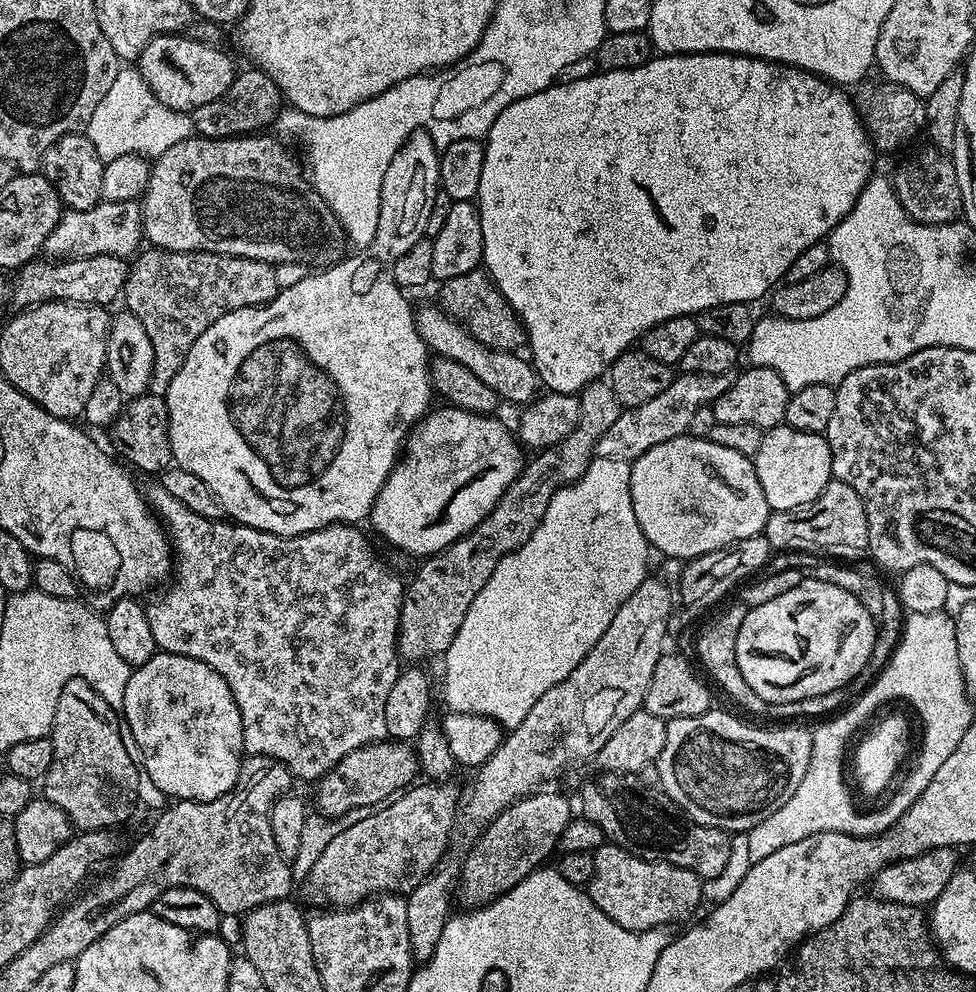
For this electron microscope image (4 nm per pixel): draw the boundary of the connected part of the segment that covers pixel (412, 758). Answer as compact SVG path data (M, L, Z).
M391 738L377 740L346 754L346 758L320 777L315 785L316 804L324 816L344 816L351 808L368 810L405 791L417 776L418 757L411 743Z

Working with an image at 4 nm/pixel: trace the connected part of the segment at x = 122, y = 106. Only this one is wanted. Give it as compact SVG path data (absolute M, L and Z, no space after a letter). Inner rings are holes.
M132 66L121 67L118 78L114 78L114 86L106 90L102 102L88 119L86 135L88 141L98 150L101 158L111 158L122 154L151 154L161 153L174 142L188 139L190 132L184 128L160 128L167 122L170 112L156 100L155 94L148 88L139 71Z

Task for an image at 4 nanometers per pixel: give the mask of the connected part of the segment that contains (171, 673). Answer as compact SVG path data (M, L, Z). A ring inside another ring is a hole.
M157 651L156 655L150 658L150 662L146 662L142 667L135 669L131 673L129 681L126 682L122 720L126 725L127 735L130 737L135 751L138 753L138 760L142 765L142 772L146 777L147 783L149 780L158 791L172 796L168 798L171 798L173 801L213 800L229 792L230 789L236 786L237 780L240 779L240 762L245 755L244 739L242 738L242 718L238 714L238 706L234 702L234 694L230 694L230 686L226 686L222 674L218 674L206 662L198 662L194 658L183 656L182 654Z

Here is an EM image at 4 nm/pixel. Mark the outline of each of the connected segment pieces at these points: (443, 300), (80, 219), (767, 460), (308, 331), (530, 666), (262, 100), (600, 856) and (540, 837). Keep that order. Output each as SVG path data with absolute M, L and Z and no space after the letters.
M477 270L458 274L458 278L443 281L439 287L439 306L457 323L463 325L478 342L493 348L494 351L516 352L525 347L524 326L520 323L516 311L510 306L510 302L506 302L504 295L496 289L496 283L487 271Z
M101 199L100 203L90 210L65 211L58 226L50 230L50 238L46 238L42 252L52 260L77 260L98 254L128 258L141 247L143 240L144 214L140 200L114 202Z
M783 423L776 428L767 429L762 438L762 446L758 446L758 454L754 457L758 482L762 482L762 494L766 494L766 502L771 511L794 510L794 506L806 506L806 502L814 502L822 490L833 480L832 455L827 435L807 433L806 430L791 428Z
M417 130L409 136L404 145L394 154L386 174L382 178L380 204L376 207L378 226L374 238L367 246L361 247L357 256L349 255L337 264L306 274L294 286L282 288L268 304L258 308L239 308L230 314L222 314L218 322L206 326L202 334L190 346L186 362L170 378L170 386L163 397L168 407L168 433L172 459L190 474L195 474L210 486L210 490L224 507L225 513L235 523L245 524L270 534L279 536L301 536L307 532L316 532L331 524L355 524L367 521L372 515L372 507L392 472L402 449L413 428L428 415L433 407L432 374L430 371L430 351L416 329L414 308L404 304L405 293L394 282L394 262L414 246L414 242L425 239L429 231L430 210L440 188L440 152L438 145L427 131Z
M596 456L588 463L586 474L578 478L573 484L567 484L564 488L559 488L550 498L546 506L546 514L540 520L540 525L530 534L530 538L520 548L516 548L510 554L506 554L494 566L494 574L478 590L474 602L470 602L470 610L466 610L466 618L462 618L462 626L458 626L458 634L454 634L454 642L450 642L447 652L443 653L444 660L444 700L448 703L447 707L453 712L462 714L478 714L479 716L488 716L495 720L501 728L511 730L519 726L522 718L530 714L530 706L550 690L558 682L562 682L594 650L598 638L606 634L606 626L614 622L614 614L642 586L642 582L648 579L650 569L648 569L648 552L650 545L646 537L642 534L642 526L638 526L638 518L634 518L634 502L630 502L630 470L631 463L627 460L615 460L614 458L602 458Z
M255 66L249 69L249 72L241 71L229 89L220 97L212 102L205 102L190 112L193 124L191 127L195 135L213 138L251 136L263 133L275 125L286 104L284 95L281 94L274 78L270 78Z
M604 843L592 853L594 878L586 885L588 896L618 926L631 932L664 928L675 920L684 920L702 904L701 877L682 866L661 860L647 860L630 854L616 844Z
M537 790L523 800L515 800L485 826L484 833L467 849L468 857L463 857L458 877L458 896L468 903L465 905L483 906L509 892L557 849L562 830L574 818L574 808L562 793L548 791Z

